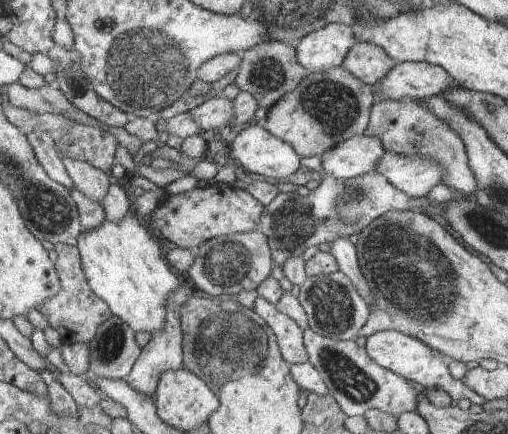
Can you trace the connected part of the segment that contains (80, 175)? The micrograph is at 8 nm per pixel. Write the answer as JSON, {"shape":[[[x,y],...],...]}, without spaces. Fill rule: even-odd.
{"shape":[[[63,157],[63,162],[75,189],[102,203],[112,184],[112,176],[85,161]]]}

